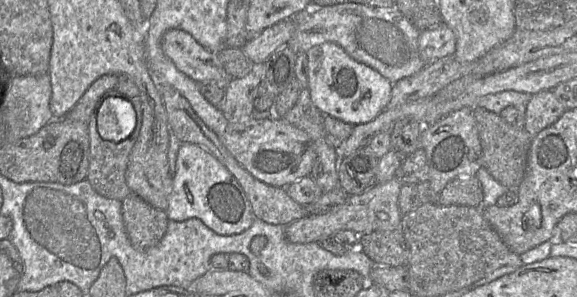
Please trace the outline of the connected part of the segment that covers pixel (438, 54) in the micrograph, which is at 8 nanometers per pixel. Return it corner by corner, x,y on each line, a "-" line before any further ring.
443,22
436,28
420,31
418,38
420,56
428,65
439,58
454,55
456,42
454,31

